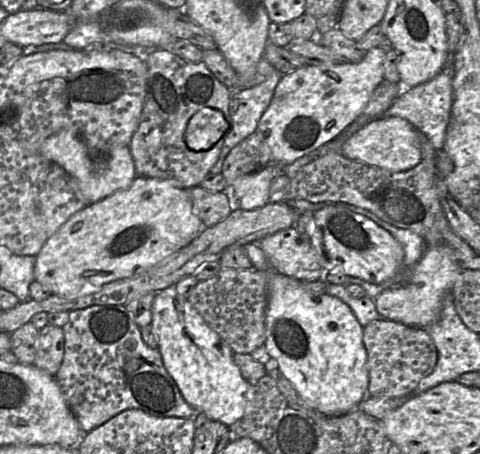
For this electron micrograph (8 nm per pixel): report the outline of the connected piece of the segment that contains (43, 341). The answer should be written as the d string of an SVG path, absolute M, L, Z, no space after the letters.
M47 325L39 331L33 366L55 377L64 357L63 328Z

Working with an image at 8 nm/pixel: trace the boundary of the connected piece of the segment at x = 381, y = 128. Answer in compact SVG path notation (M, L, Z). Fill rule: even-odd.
M382 117L369 121L342 141L340 153L347 159L390 172L404 172L421 162L418 130L400 117Z

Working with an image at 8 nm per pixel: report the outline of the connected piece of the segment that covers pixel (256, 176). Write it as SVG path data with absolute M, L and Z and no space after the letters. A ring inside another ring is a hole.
M274 164L265 166L264 168L241 177L238 177L234 180L231 187L226 188L225 191L228 193L232 193L239 199L240 209L242 210L253 210L256 208L260 208L265 206L270 202L270 186L274 178L276 177Z

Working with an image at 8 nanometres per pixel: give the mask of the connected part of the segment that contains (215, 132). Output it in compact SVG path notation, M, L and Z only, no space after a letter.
M211 107L202 108L188 121L185 131L186 145L194 151L209 150L230 128L231 124L221 111Z

